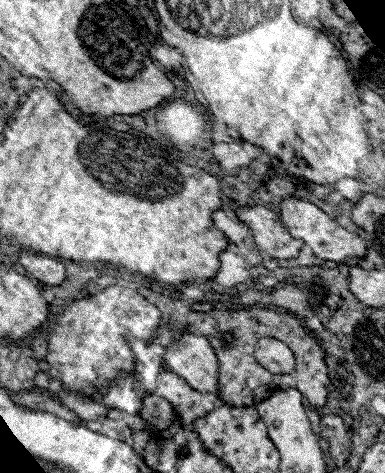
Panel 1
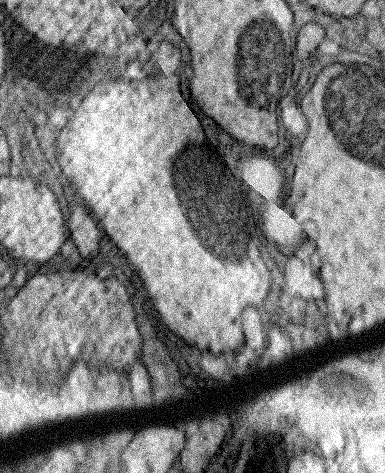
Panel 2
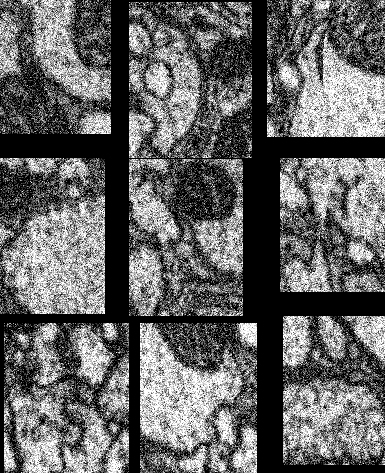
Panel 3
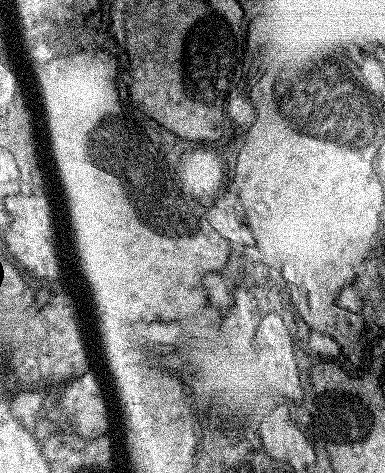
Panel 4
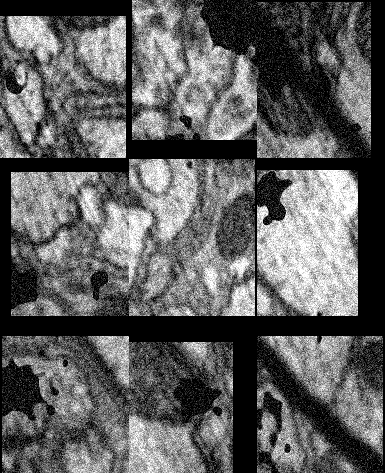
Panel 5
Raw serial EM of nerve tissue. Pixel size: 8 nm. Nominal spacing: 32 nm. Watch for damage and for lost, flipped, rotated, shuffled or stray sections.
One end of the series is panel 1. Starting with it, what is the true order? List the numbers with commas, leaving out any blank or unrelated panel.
1, 5, 3, 2, 4

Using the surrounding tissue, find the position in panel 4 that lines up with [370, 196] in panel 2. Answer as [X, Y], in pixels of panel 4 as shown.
[325, 170]

